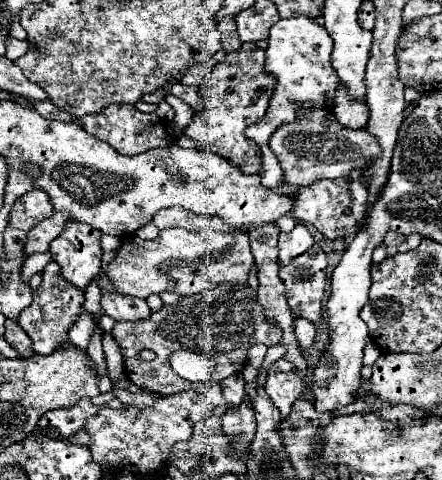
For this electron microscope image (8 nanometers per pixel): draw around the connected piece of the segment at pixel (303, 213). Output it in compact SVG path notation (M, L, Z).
M352 171L346 179L334 181L318 181L310 187L300 187L294 193L294 209L292 215L304 223L312 223L324 237L328 239L348 239L358 231L360 221L364 219L366 211L366 197L368 189L360 181L360 171Z

